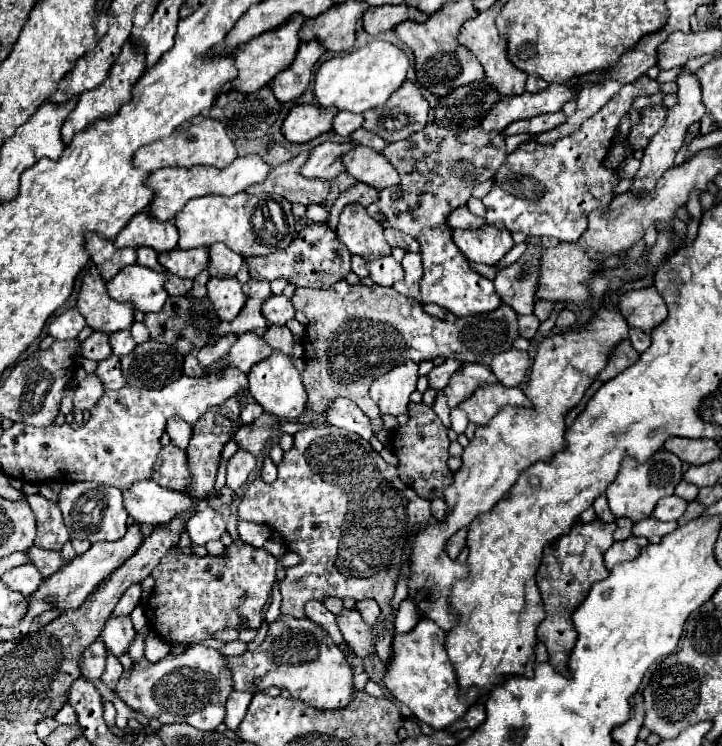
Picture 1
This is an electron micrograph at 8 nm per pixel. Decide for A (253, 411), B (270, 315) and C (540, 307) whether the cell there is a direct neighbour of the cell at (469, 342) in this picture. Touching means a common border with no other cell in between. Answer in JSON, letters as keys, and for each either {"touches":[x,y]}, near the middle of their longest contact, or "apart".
{"A":"apart","B":{"touches":[292,305]},"C":"apart"}

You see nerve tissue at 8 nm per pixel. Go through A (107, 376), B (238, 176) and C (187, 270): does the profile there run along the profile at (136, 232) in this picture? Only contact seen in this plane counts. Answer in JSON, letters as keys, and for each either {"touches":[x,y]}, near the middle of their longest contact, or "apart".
{"A":"apart","B":{"touches":[156,218]},"C":{"touches":[168,250]}}

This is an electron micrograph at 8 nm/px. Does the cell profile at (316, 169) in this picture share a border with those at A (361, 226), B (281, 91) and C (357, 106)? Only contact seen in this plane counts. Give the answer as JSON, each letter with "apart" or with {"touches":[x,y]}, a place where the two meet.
{"A":"apart","B":"apart","C":"apart"}

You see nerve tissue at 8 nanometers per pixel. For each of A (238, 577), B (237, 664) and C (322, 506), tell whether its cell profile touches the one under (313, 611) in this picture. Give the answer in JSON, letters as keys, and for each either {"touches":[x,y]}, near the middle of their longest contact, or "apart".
{"A":"apart","B":{"touches":[322,628]},"C":{"touches":[307,602]}}

